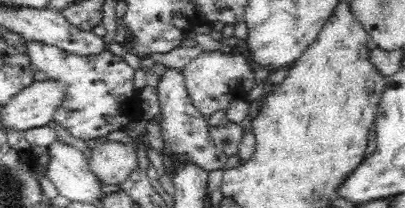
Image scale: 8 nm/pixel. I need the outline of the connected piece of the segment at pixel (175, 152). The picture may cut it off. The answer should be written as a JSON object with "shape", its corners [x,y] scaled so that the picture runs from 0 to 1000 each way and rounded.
{"shape":[[[412,327],[412,341],[395,370],[388,457],[395,505],[393,548],[398,548],[395,654],[400,654],[398,716],[390,726],[400,750],[415,856],[435,841],[437,798],[432,793],[437,784],[464,784],[514,832],[553,813],[563,745],[538,716],[528,678],[519,668],[511,582],[464,466],[452,341]]]}

